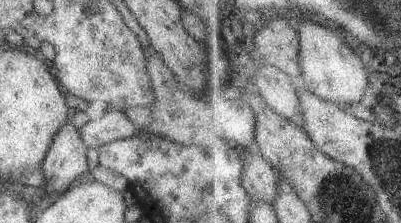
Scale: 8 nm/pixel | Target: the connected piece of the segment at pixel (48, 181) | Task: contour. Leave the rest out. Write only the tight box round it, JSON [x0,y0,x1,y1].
[41,121,89,195]

